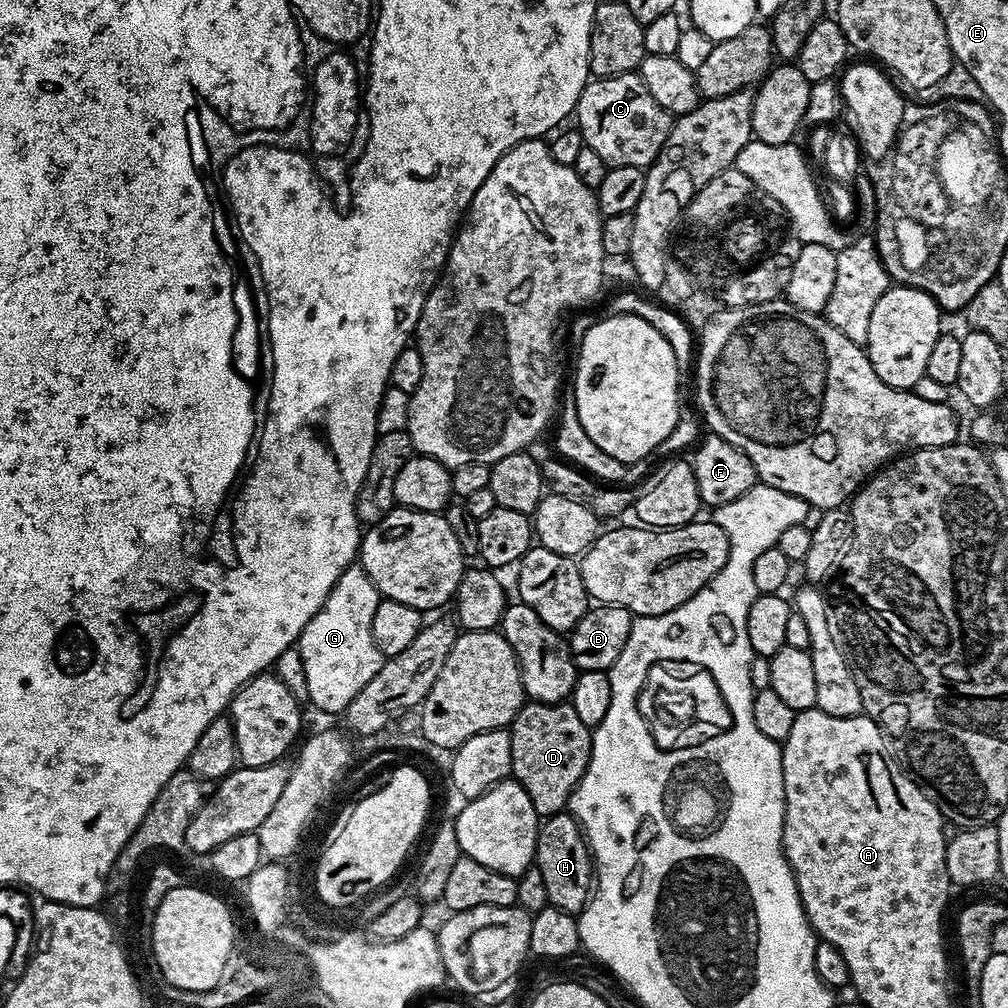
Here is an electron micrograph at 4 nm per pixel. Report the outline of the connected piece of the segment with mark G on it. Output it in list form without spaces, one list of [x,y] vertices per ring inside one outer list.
[[[353,566],[345,570],[342,578],[330,590],[322,610],[310,618],[308,625],[302,630],[298,641],[300,648],[300,664],[304,667],[304,688],[308,691],[308,700],[320,712],[336,712],[342,714],[354,702],[358,690],[378,674],[378,670],[383,666],[385,657],[374,646],[374,634],[372,633],[372,623],[374,622],[374,610],[378,610],[381,602],[381,594],[374,586],[374,582],[366,574],[366,570],[359,566]]]

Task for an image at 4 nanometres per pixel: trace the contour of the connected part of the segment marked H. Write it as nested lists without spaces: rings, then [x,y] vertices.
[[[565,810],[557,814],[557,816],[547,817],[541,823],[536,835],[536,859],[534,866],[538,870],[542,870],[542,878],[546,881],[548,903],[551,907],[560,908],[563,912],[573,914],[579,914],[584,911],[590,899],[590,893],[594,888],[594,865],[592,863],[590,845],[585,833],[581,831],[581,824],[572,817],[571,812]]]

